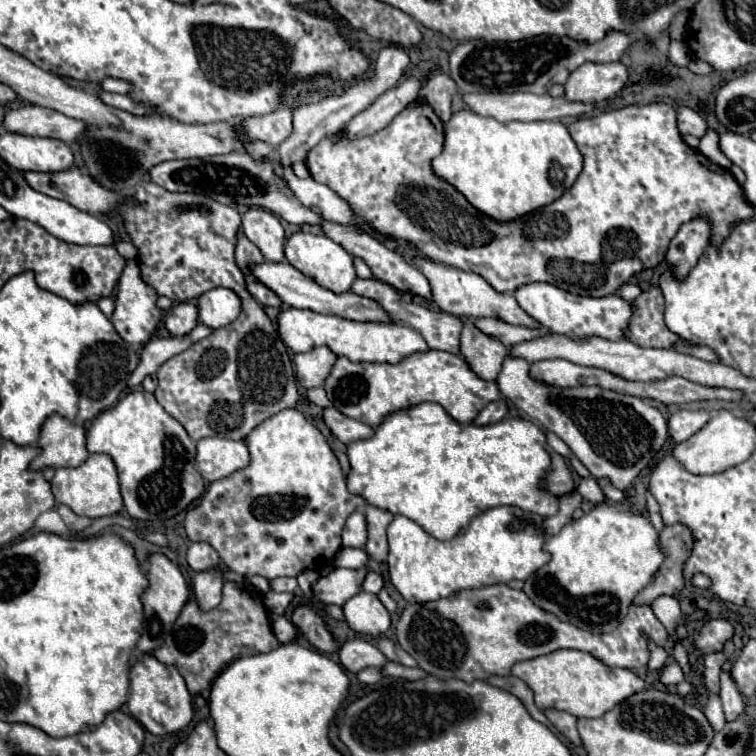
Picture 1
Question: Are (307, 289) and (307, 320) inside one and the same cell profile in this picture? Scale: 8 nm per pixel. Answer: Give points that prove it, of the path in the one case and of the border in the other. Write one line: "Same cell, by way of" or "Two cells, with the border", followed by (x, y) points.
Two cells, with the border (285, 306), (308, 309), (325, 315), (336, 315), (351, 321), (387, 323)

